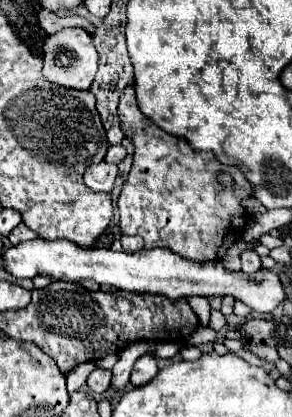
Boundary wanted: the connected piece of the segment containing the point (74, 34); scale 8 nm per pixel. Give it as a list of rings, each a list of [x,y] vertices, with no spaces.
[[[81,27],[61,29],[55,35],[49,35],[43,43],[43,75],[59,85],[71,89],[89,89],[97,73],[97,51],[91,41],[91,35]]]

